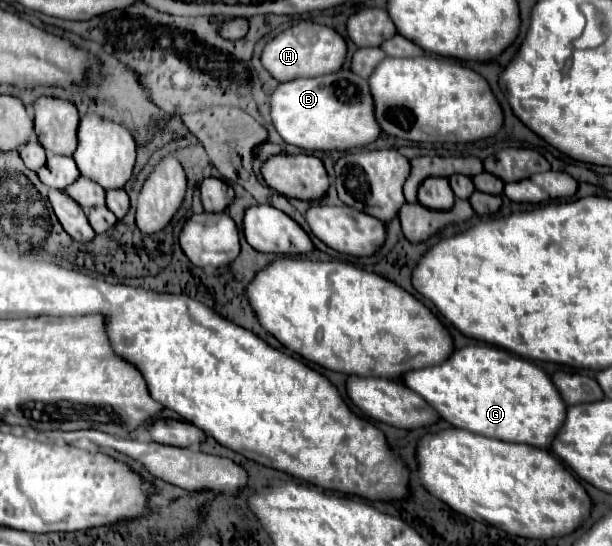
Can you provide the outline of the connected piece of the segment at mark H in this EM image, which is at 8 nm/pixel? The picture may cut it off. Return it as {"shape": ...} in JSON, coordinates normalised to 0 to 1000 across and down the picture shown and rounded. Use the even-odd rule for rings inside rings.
{"shape":[[[493,40],[454,62],[431,88],[428,117],[454,150],[471,150],[480,143],[516,143],[539,132],[552,132],[562,121],[565,95],[569,95],[569,81],[549,55],[513,40]]]}

